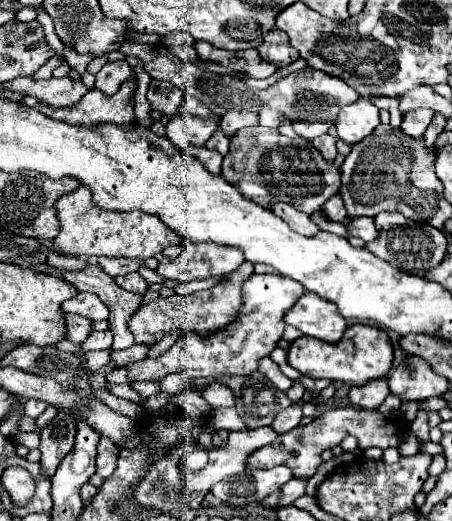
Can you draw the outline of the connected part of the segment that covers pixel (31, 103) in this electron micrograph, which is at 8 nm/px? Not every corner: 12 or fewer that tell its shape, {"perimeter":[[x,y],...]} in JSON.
{"perimeter":[[137,79],[115,95],[91,89],[67,109],[51,109],[35,97],[21,105],[39,113],[95,127],[135,123]]}

